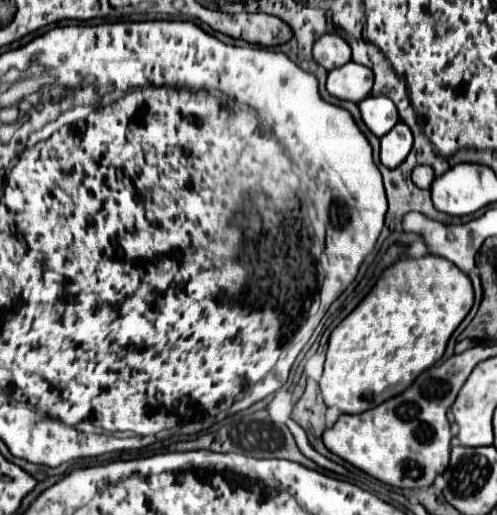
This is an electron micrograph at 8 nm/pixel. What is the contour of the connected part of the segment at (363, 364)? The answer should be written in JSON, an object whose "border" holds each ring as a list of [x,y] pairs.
{"border":[[[437,255],[419,259],[403,257],[383,271],[367,297],[333,329],[327,347],[321,395],[325,405],[337,405],[341,413],[363,413],[407,389],[423,369],[435,365],[447,347],[451,333],[461,325],[473,307],[473,285],[469,277],[451,261]]]}

